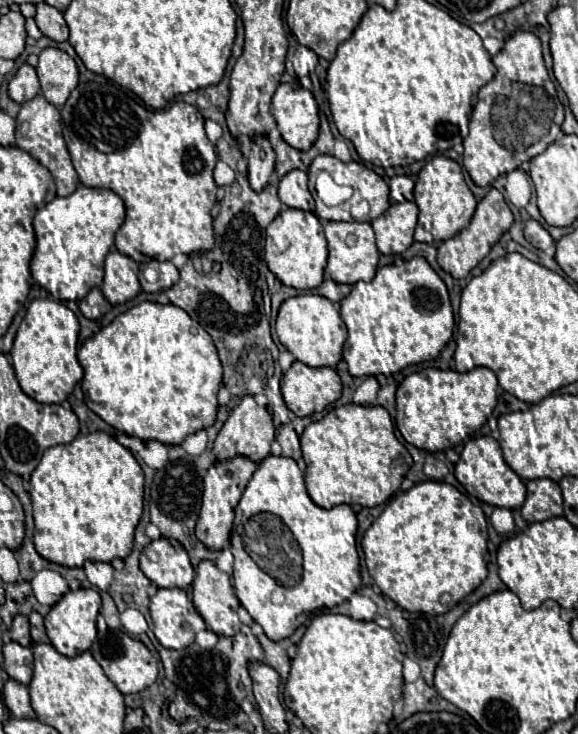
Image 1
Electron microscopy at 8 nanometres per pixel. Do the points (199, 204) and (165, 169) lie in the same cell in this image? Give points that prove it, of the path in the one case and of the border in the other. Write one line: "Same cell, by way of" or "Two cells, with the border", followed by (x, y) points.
Same cell, by way of (182, 181)

